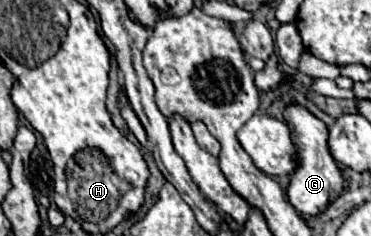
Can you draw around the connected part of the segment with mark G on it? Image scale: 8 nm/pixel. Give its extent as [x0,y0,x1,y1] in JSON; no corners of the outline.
[284,106,350,216]

